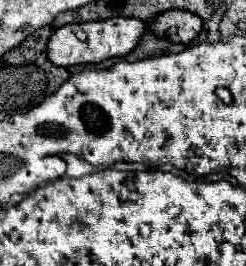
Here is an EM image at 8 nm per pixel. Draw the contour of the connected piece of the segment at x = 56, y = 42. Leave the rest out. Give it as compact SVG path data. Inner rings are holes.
M123 16L97 20L97 22L67 24L51 34L47 42L47 58L55 66L63 66L63 68L79 66L79 64L99 64L107 58L129 54L137 46L143 32L145 32L145 22L137 18L123 18Z

